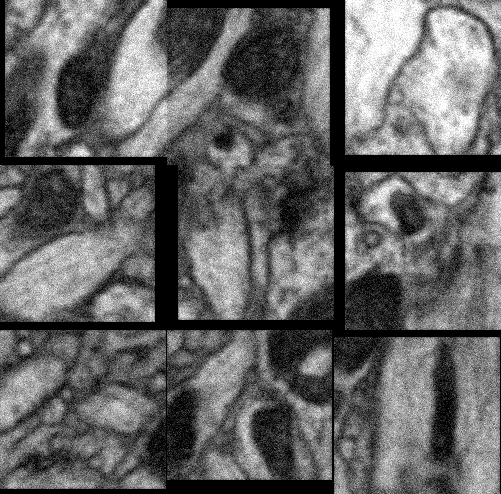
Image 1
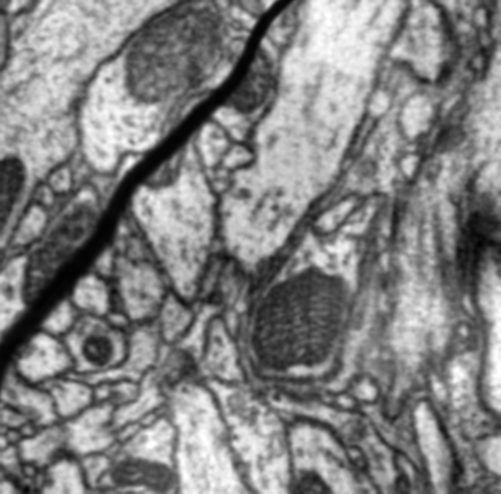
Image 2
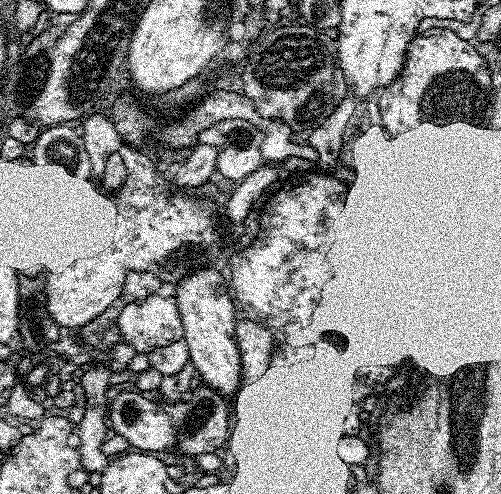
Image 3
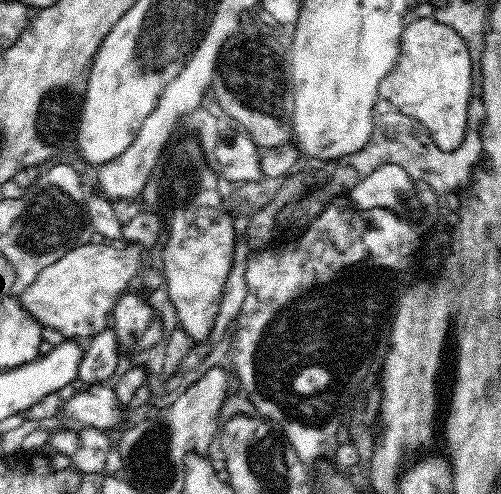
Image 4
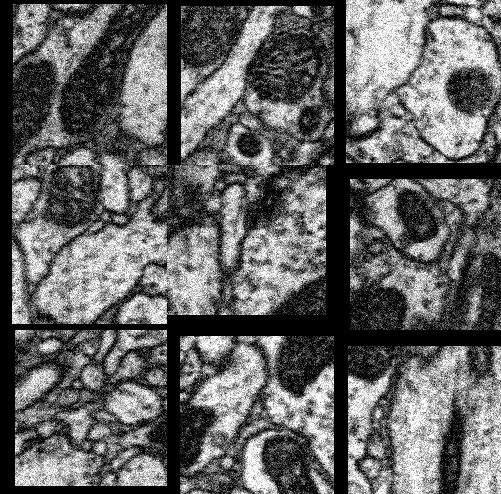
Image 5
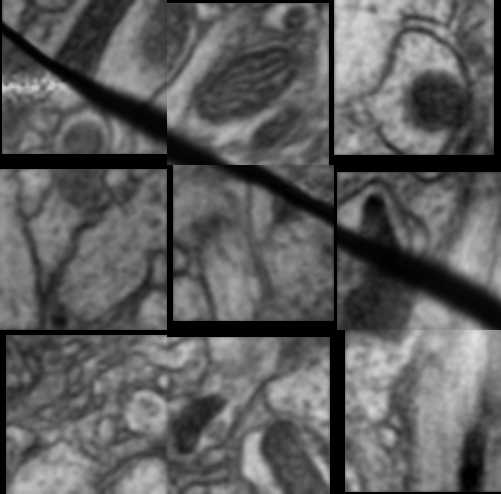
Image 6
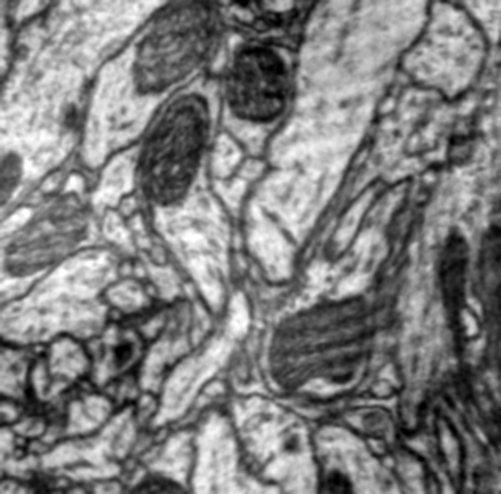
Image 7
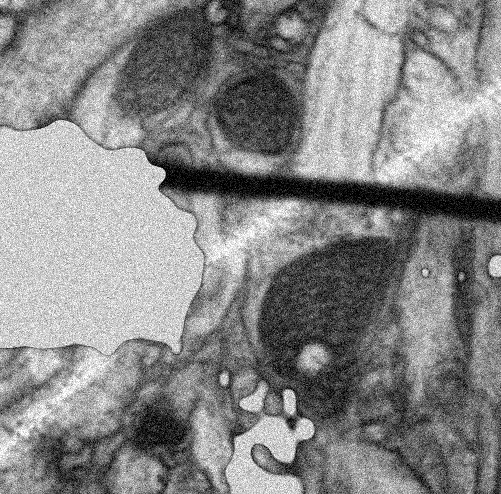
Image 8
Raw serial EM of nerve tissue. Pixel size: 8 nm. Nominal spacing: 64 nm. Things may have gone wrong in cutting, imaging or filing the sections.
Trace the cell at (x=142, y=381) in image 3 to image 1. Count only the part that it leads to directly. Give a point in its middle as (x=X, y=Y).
(x=159, y=382)

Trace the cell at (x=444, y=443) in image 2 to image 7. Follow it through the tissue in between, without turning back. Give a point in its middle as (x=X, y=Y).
(x=450, y=445)

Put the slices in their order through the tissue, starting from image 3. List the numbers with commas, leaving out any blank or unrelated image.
3, 6, 5, 1, 4, 8, 7, 2

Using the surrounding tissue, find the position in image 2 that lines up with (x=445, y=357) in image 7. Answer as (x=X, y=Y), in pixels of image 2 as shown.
(x=435, y=361)

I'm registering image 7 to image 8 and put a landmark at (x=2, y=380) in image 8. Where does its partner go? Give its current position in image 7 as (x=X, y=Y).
(x=8, y=402)

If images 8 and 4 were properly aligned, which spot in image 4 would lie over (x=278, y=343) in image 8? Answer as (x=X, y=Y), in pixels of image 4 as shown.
(x=273, y=372)

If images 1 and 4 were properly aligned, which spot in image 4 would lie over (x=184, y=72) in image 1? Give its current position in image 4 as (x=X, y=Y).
(x=179, y=60)

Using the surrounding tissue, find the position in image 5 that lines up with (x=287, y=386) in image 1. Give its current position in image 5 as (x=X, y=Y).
(x=302, y=413)

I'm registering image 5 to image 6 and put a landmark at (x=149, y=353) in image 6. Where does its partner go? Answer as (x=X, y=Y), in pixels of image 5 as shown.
(x=134, y=349)

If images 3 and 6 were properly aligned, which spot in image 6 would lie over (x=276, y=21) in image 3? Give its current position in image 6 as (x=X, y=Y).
(x=234, y=44)

